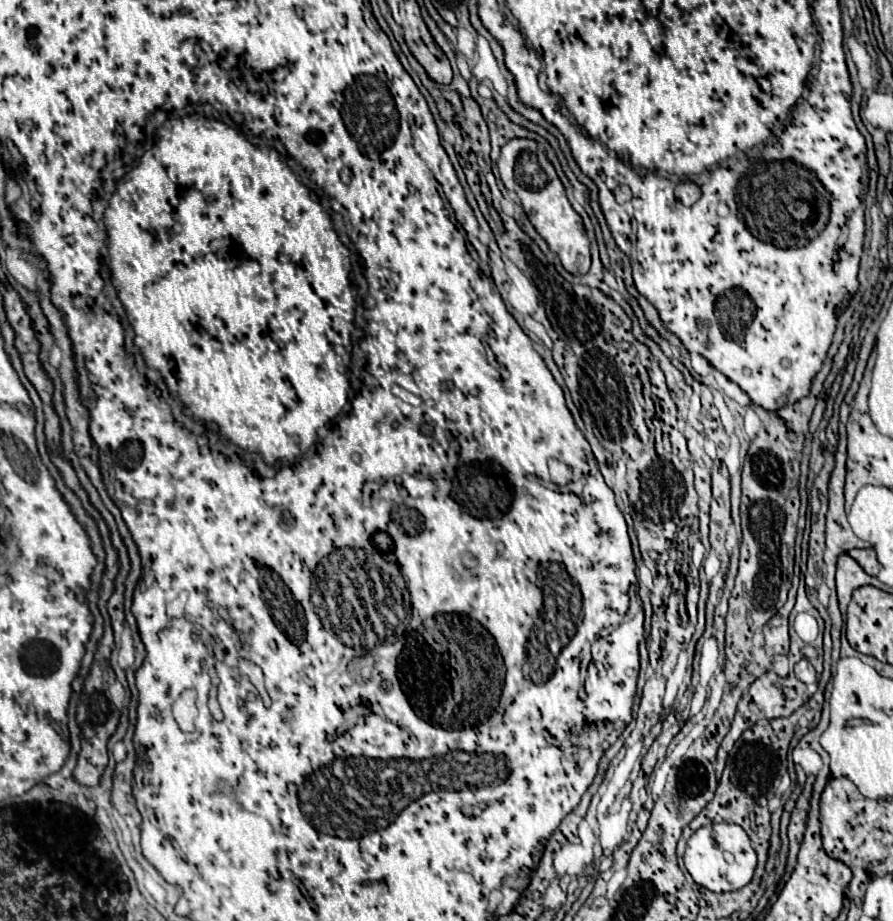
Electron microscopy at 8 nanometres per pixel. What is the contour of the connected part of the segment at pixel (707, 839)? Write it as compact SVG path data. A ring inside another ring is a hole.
M714 823L714 825L700 827L688 839L686 853L684 853L684 865L698 885L714 893L736 891L750 883L754 869L756 869L756 851L752 849L750 839L740 825Z

